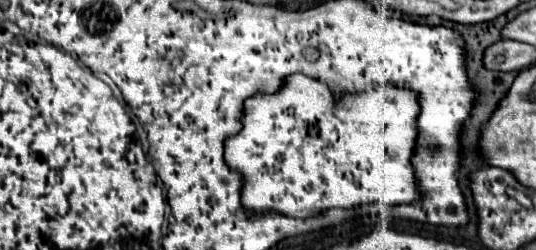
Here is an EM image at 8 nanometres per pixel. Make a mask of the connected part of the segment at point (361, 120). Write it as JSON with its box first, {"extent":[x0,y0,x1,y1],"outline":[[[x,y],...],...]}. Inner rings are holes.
{"extent":[226,76,418,218],"outline":[[[292,76],[292,80],[288,80],[288,84],[284,84],[284,88],[280,88],[280,92],[276,96],[254,96],[252,100],[248,100],[246,110],[244,110],[244,120],[242,120],[242,130],[226,140],[226,162],[230,168],[240,170],[240,174],[244,176],[244,188],[242,188],[242,204],[248,210],[276,210],[276,212],[284,212],[286,216],[296,216],[296,218],[308,218],[308,216],[316,216],[326,208],[354,208],[358,204],[366,204],[366,202],[382,202],[382,204],[410,204],[410,200],[418,198],[416,192],[416,176],[410,164],[412,158],[412,150],[416,148],[416,116],[418,116],[418,102],[416,102],[416,94],[412,90],[404,90],[404,88],[372,88],[368,92],[360,92],[360,96],[342,96],[338,102],[332,100],[332,94],[328,92],[328,88],[324,88],[324,84],[316,82],[316,80],[308,80],[308,76]]]}

